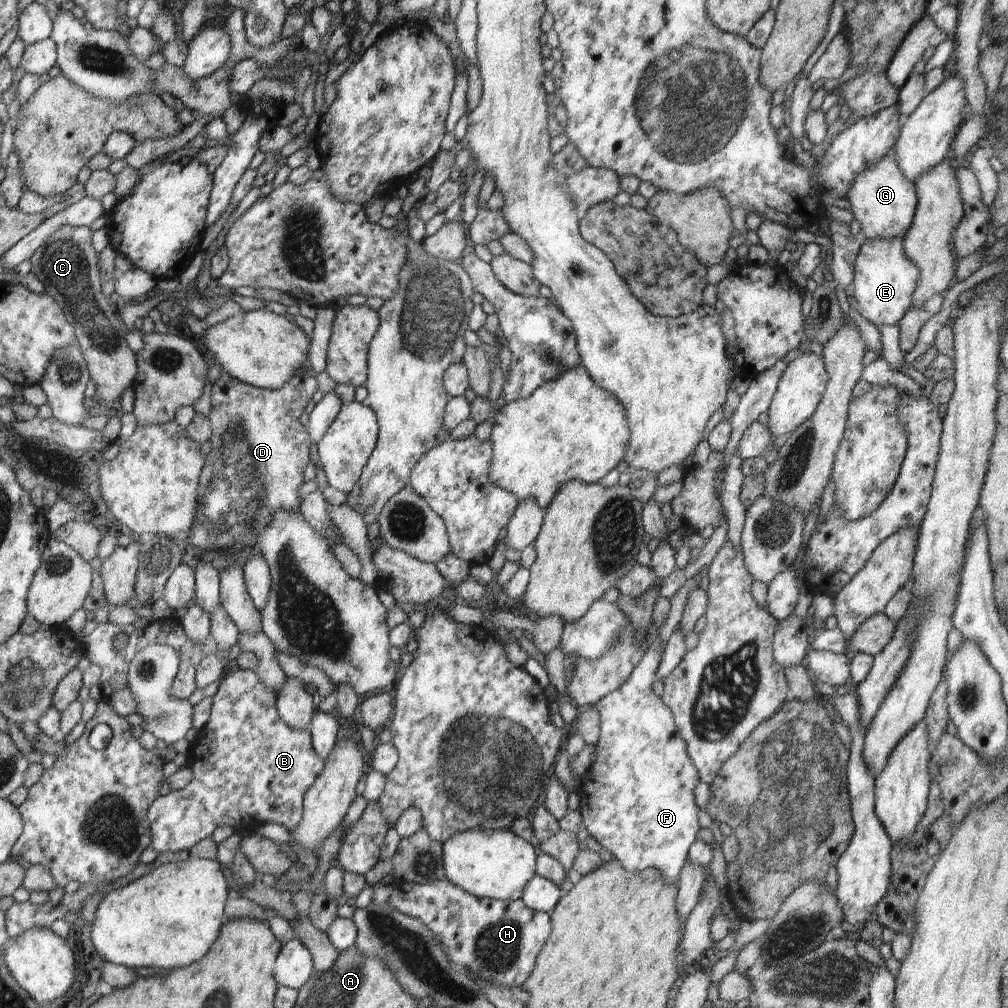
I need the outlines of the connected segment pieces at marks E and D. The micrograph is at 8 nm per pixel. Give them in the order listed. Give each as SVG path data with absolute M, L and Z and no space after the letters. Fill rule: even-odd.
M903 236L893 239L866 239L860 245L854 265L853 284L849 289L853 308L876 326L896 325L913 305L912 295L918 279L918 267L905 255Z
M305 368L295 371L294 376L275 391L240 382L226 371L216 380L213 408L207 414L212 429L209 438L212 450L205 456L204 470L208 470L211 463L219 467L213 472L202 472L195 524L186 542L206 548L208 552L210 548L240 552L246 545L255 545L255 538L270 522L274 511L284 509L300 515L298 490L305 482L304 469L310 462L311 443L300 416L316 390L316 379ZM204 526L212 530L210 546L208 536L200 534Z

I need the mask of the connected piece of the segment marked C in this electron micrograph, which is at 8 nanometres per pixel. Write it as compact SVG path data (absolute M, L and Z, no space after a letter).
M62 225L56 232L53 232L47 239L46 244L40 246L40 248L37 248L33 255L29 258L31 262L31 272L34 272L36 275L36 278L44 284L44 288L46 288L45 292L51 295L56 302L63 307L63 313L65 316L65 320L68 321L72 328L74 328L75 332L75 338L77 340L77 343L79 344L79 347L81 348L81 353L83 354L84 360L87 362L87 367L89 368L89 373L91 374L91 381L94 383L94 386L96 387L96 393L93 396L92 399L94 399L96 402L98 402L96 407L100 408L109 408L111 411L112 409L112 403L116 398L120 398L122 392L124 392L125 388L128 388L128 386L132 386L134 384L134 380L136 380L136 374L138 372L137 369L137 362L135 359L135 352L130 350L130 347L128 346L128 343L126 342L125 336L127 335L128 331L125 327L125 324L122 322L122 319L120 315L118 314L118 311L116 310L114 304L110 301L110 298L107 297L102 292L102 284L100 283L100 276L99 276L99 254L94 250L92 247L92 235L93 230L89 227L73 227L70 225Z

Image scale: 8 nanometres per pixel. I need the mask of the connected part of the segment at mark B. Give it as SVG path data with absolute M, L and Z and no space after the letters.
M239 669L235 672L230 672L226 677L219 680L219 689L214 696L214 702L212 703L210 717L203 726L202 729L207 730L207 744L204 750L207 752L199 753L198 744L192 743L190 753L188 756L188 763L186 766L191 768L193 777L190 784L186 785L179 791L172 791L171 793L159 796L150 805L147 812L148 822L150 825L150 848L156 850L156 852L180 852L180 850L190 850L194 844L204 840L204 838L210 838L212 832L216 830L217 826L224 826L228 824L232 826L236 831L242 830L242 824L246 824L246 828L250 828L250 824L264 824L266 822L273 822L286 827L286 830L293 831L297 825L300 824L303 815L303 798L306 791L314 784L314 781L320 776L323 771L325 762L314 752L313 742L310 736L308 736L308 730L306 729L293 729L290 728L277 713L276 701L277 694L266 688L262 681L258 678L258 675L254 671Z

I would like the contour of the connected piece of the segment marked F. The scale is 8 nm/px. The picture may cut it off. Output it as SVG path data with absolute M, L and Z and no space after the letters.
M651 637L651 646L646 651L644 658L636 665L629 679L622 684L617 691L612 691L610 694L602 697L594 706L594 710L599 713L599 717L601 718L599 724L599 738L594 744L597 750L597 757L592 763L592 766L590 766L589 771L578 779L579 795L582 798L582 801L579 803L579 810L583 818L582 823L586 826L589 835L592 836L602 848L606 848L614 859L619 860L620 864L628 872L635 873L647 868L657 868L667 883L674 883L676 885L680 871L687 861L689 848L696 840L696 834L698 834L701 828L698 823L698 811L700 808L695 803L694 792L695 786L699 783L699 772L688 756L686 742L684 742L684 739L678 732L672 711L662 702L661 697L652 690L652 684L658 679L655 674L662 656L659 652L660 648L658 647L658 643L654 643L652 641L653 638L654 637Z

